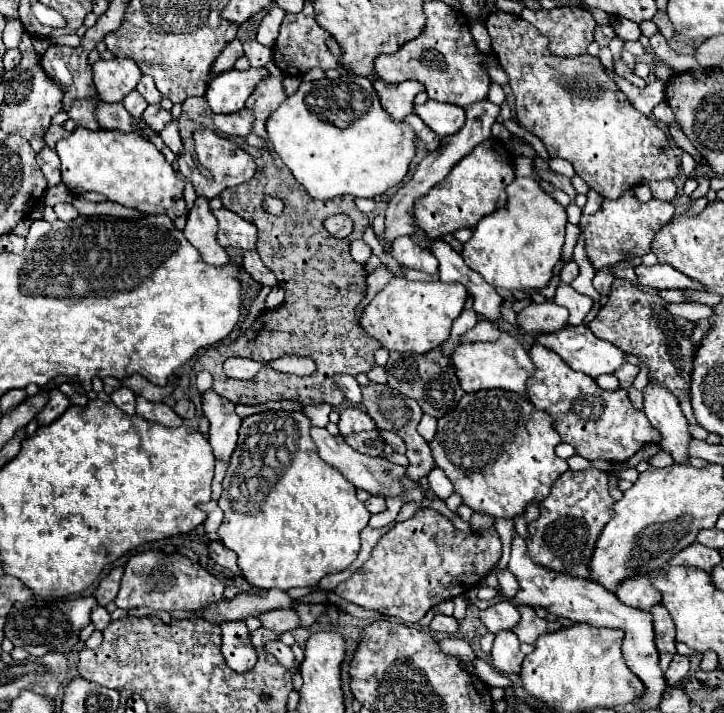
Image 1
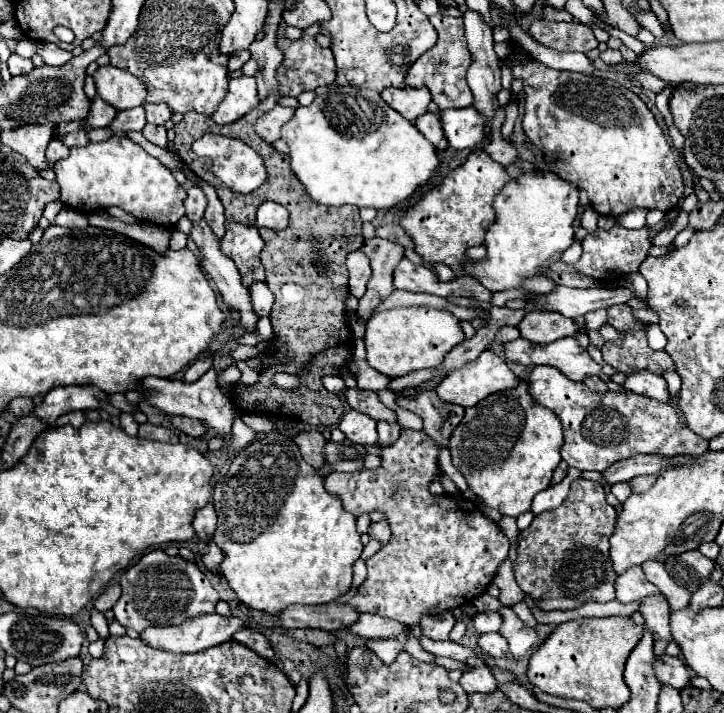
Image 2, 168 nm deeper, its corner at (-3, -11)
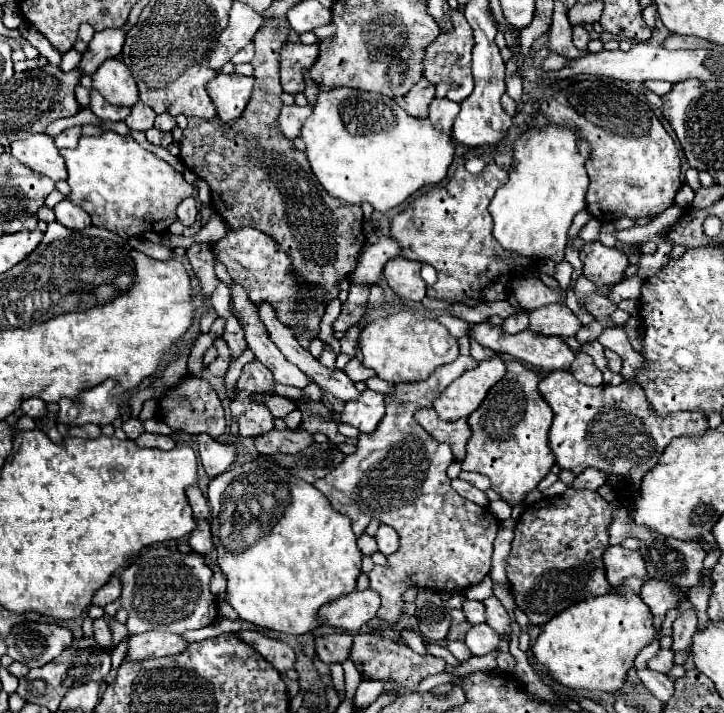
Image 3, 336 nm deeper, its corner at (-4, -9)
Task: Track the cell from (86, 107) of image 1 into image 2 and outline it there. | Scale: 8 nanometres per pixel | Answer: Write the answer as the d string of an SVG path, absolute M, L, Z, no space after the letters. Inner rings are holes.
M94 97L94 105L92 105L92 111L90 111L88 119L86 119L84 131L106 127L106 125L112 123L114 117L116 117L116 109L112 105L108 105L106 101L96 101L96 97Z

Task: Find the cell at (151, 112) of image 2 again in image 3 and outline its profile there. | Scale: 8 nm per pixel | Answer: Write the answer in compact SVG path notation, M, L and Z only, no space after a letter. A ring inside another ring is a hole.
M163 113L163 115L157 115L155 127L161 129L161 131L173 131L177 127L177 123L175 123L175 119L169 113Z

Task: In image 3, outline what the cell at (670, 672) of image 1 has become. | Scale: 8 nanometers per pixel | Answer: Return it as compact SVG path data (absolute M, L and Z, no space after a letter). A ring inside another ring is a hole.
M659 649L657 655L649 659L647 667L653 671L659 671L659 673L667 673L673 667L673 651L671 649Z

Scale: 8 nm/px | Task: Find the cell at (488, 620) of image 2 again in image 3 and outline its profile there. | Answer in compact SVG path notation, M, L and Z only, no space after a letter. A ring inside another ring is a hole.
M465 599L463 601L463 613L467 617L467 621L471 625L477 625L477 623L483 623L485 621L485 607L481 601L469 601Z

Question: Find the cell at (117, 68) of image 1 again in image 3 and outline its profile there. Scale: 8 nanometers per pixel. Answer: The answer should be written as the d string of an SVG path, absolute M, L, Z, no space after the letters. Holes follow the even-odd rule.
M105 59L93 73L93 89L97 89L109 103L135 105L139 101L139 91L129 67L119 59Z

